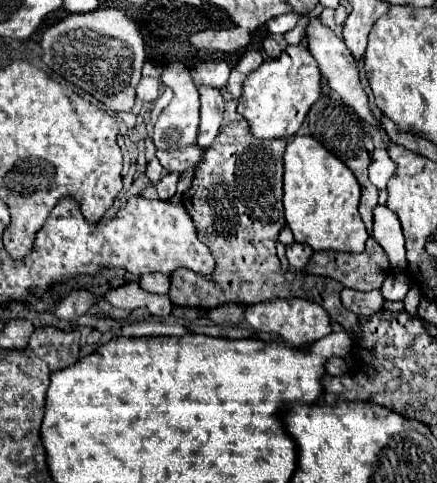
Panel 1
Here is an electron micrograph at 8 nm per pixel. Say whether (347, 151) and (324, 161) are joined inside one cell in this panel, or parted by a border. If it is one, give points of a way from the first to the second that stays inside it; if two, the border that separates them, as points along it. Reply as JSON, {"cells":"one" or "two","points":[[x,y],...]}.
{"cells":"two","points":[[308,133],[319,141],[323,147],[326,147],[333,153],[337,159],[340,159],[347,165],[357,178],[361,186],[358,210],[367,230]]}

